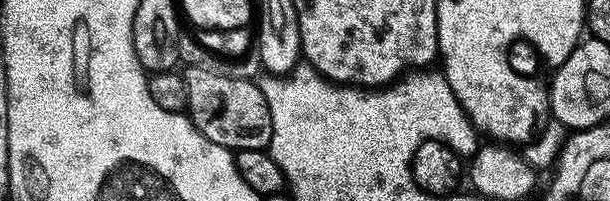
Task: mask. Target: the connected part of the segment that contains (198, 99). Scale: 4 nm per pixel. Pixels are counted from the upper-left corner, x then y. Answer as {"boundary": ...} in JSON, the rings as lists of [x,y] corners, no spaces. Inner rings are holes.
{"boundary":[[[186,67],[182,74],[185,87],[189,87],[186,116],[191,118],[205,139],[232,151],[267,149],[274,137],[276,140],[277,117],[272,102],[271,105],[267,102],[266,95],[255,86],[254,80],[229,79],[225,75],[213,75],[213,71],[201,71],[201,67]]]}

